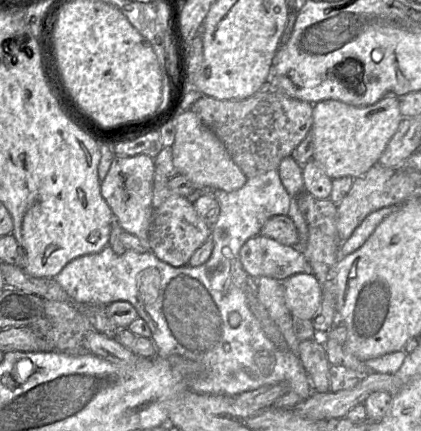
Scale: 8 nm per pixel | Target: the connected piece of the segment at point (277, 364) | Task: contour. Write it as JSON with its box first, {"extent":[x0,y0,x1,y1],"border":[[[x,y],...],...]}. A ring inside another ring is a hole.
{"extent":[53,169,314,399],"border":[[[278,169],[270,170],[263,174],[248,178],[247,182],[243,187],[232,192],[227,192],[216,188],[201,188],[201,189],[195,189],[195,191],[192,194],[188,195],[186,198],[188,199],[189,202],[194,203],[202,194],[210,194],[214,196],[220,205],[219,217],[216,223],[212,226],[211,237],[214,242],[214,247],[210,255],[210,258],[204,264],[197,267],[191,267],[189,265],[174,267],[158,259],[152,252],[138,253],[133,250],[126,250],[126,252],[123,255],[118,255],[113,251],[111,246],[106,246],[103,250],[101,250],[98,253],[87,254],[73,259],[72,261],[67,263],[67,265],[61,270],[61,272],[58,275],[56,275],[53,279],[68,293],[70,298],[76,303],[101,304],[103,306],[106,306],[116,301],[127,301],[131,303],[136,309],[139,317],[144,319],[149,325],[151,330],[151,339],[157,348],[157,354],[163,357],[170,355],[180,355],[191,361],[194,361],[199,365],[199,373],[192,376],[189,379],[189,388],[198,394],[237,396],[244,392],[252,391],[265,385],[273,385],[281,383],[285,384],[290,391],[295,392],[302,399],[307,399],[308,397],[311,396],[312,393],[314,393],[314,391],[312,389],[312,383],[309,381],[309,378],[307,376],[307,373],[304,369],[301,360],[290,349],[279,348],[273,342],[271,342],[266,337],[258,320],[249,309],[247,300],[248,291],[249,288],[253,286],[253,280],[256,279],[251,279],[251,277],[244,270],[239,256],[240,249],[244,245],[244,243],[248,239],[260,234],[260,231],[263,225],[266,223],[266,221],[275,215],[288,215],[293,220],[299,234],[298,247],[300,247],[302,250],[305,250],[305,245],[307,243],[309,235],[308,223],[306,222],[305,218],[300,212],[297,203],[297,196],[291,196],[287,192],[287,190],[285,189],[285,187],[281,182]],[[232,312],[238,312],[241,317],[240,324],[237,327],[231,327],[229,324],[229,314]]]}

